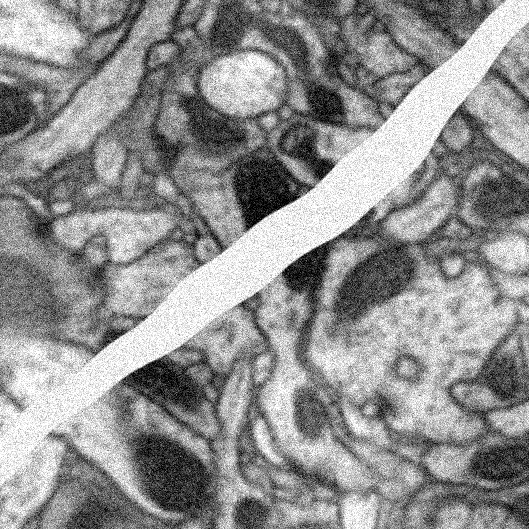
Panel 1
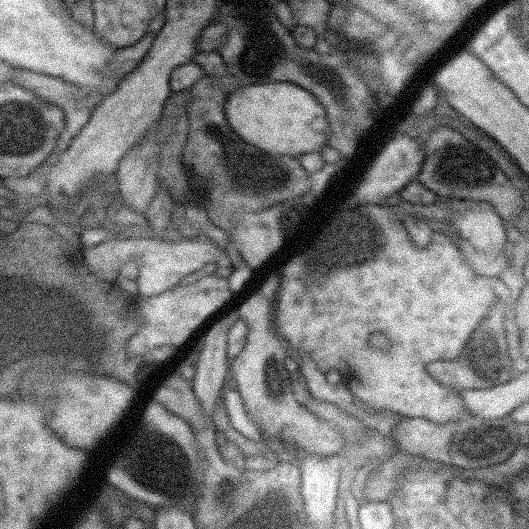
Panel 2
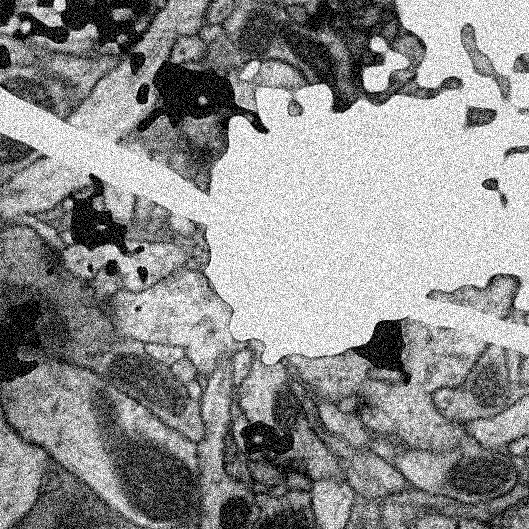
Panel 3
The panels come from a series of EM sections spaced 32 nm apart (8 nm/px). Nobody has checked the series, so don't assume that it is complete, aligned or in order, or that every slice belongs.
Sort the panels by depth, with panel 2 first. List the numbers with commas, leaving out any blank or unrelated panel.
2, 1, 3

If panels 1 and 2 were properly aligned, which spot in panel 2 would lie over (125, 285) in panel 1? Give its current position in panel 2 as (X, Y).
(157, 315)

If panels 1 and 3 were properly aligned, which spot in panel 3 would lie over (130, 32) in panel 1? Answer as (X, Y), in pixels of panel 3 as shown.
(154, 23)

